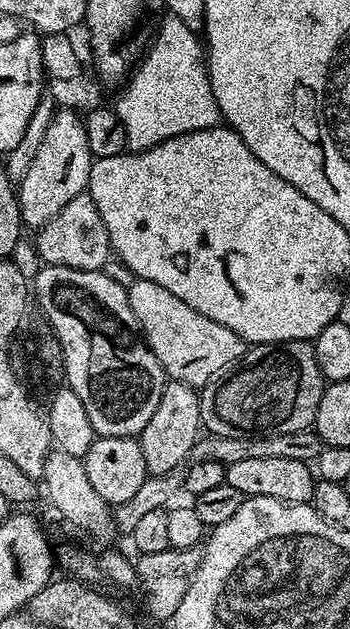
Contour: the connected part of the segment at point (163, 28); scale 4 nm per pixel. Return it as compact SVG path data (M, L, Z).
M167 17L161 23L145 54L122 84L119 100L113 103L121 125L125 125L127 145L132 152L147 151L166 139L218 127L221 123L219 106L209 85L200 36L174 17Z

